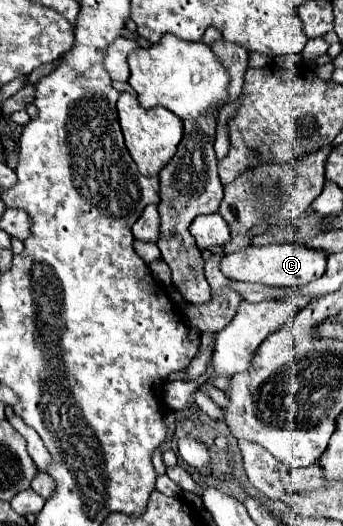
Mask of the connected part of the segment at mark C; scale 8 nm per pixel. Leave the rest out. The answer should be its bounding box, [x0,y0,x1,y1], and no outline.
[219,243,327,289]

